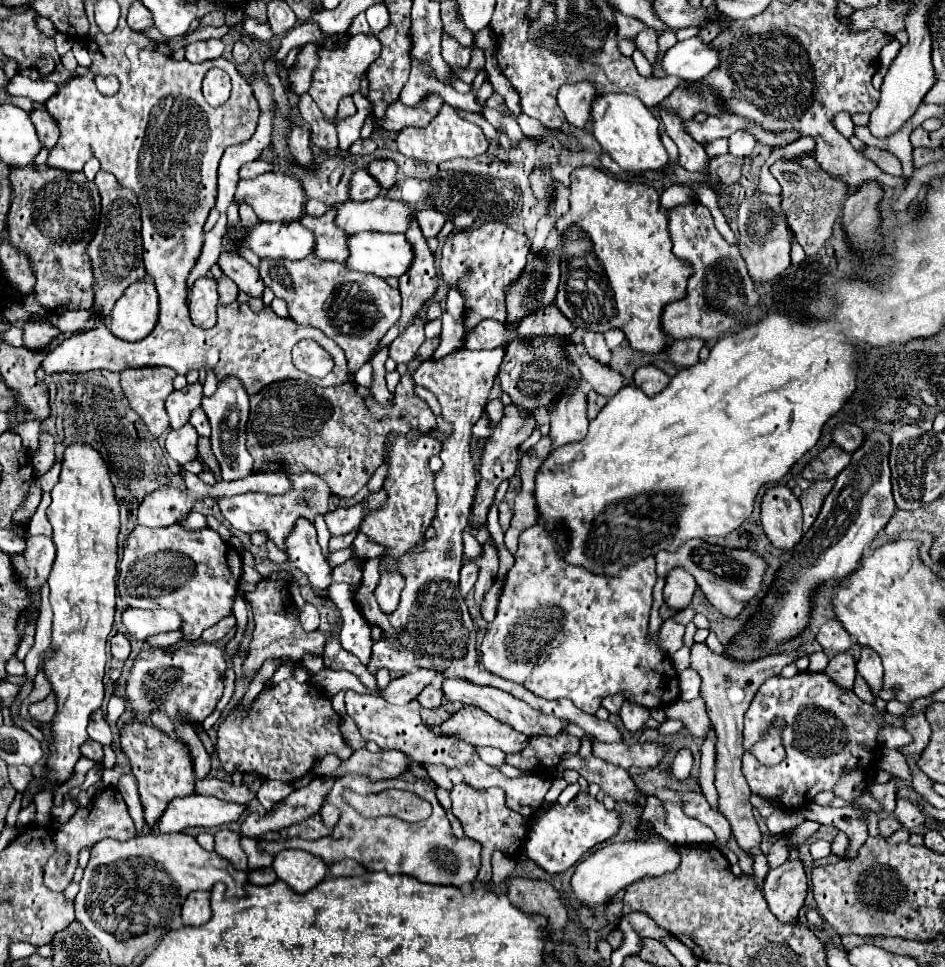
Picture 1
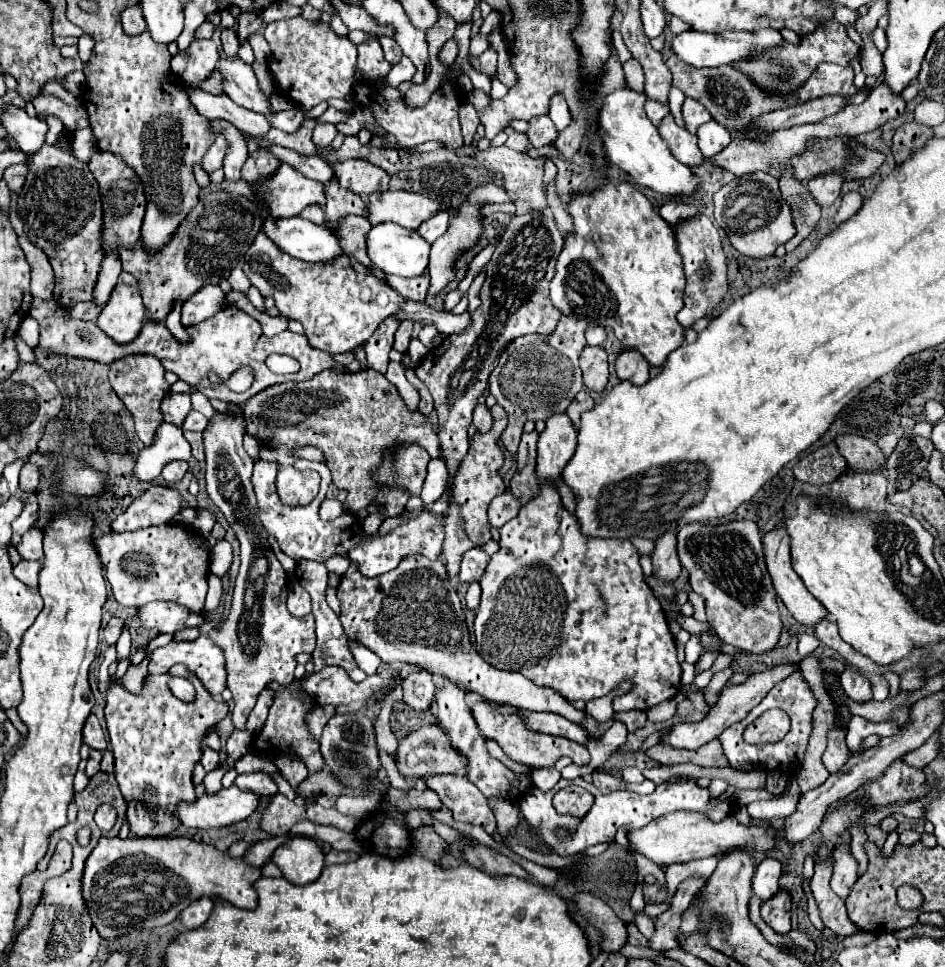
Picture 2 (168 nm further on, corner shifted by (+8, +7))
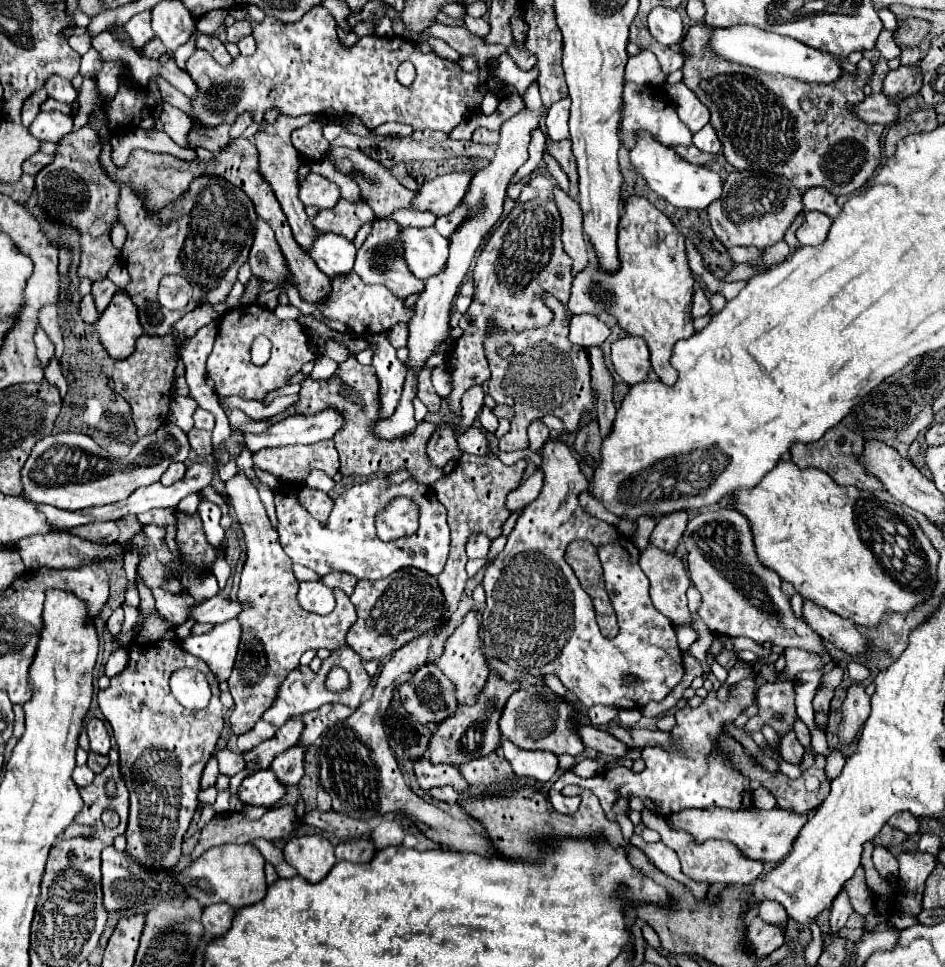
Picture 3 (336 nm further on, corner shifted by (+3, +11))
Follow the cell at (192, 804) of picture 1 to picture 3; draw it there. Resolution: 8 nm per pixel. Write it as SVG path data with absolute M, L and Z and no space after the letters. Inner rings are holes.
M259 770L257 774L243 780L239 788L239 800L249 806L271 808L287 794L287 786L277 780L271 770Z

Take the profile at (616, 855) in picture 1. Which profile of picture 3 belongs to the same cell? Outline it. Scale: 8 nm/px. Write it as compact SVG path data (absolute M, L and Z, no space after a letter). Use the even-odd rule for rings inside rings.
M773 808L773 810L681 810L679 814L669 816L671 824L675 830L687 830L695 842L705 842L705 840L729 840L741 848L741 852L747 858L761 860L761 862L771 862L777 864L785 854L789 854L799 830L805 826L807 816L797 814L793 810L785 808Z

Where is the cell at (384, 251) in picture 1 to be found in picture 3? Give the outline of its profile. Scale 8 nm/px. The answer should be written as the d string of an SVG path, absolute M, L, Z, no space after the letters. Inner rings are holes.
M403 228L399 242L409 270L419 280L429 280L445 270L449 242L435 228Z

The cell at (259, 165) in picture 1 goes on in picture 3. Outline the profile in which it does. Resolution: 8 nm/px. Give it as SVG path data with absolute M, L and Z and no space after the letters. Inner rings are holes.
M280 114L277 116L275 122L263 122L261 128L259 128L259 132L255 134L255 146L259 150L259 170L265 176L265 180L271 184L271 188L273 188L273 192L275 192L275 196L277 196L277 200L279 200L285 216L287 216L287 222L289 222L289 226L293 230L295 242L305 252L309 252L309 246L313 246L313 238L317 238L317 230L313 228L311 220L307 218L307 214L303 210L303 202L297 198L297 190L299 190L297 170L299 170L301 162L299 162L297 150L291 144L291 132L299 128L299 126L313 122L315 118L317 116L311 114L305 114L299 117Z

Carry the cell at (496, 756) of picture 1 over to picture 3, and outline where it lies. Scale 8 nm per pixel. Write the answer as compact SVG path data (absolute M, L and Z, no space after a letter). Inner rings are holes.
M503 738L501 754L509 760L517 776L533 778L537 782L547 782L557 772L557 756L553 752L523 750L515 746L511 740Z

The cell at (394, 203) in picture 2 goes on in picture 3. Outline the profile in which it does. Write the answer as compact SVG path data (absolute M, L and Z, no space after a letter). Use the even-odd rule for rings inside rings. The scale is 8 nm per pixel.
M451 172L437 176L421 186L415 194L413 210L425 212L431 210L435 216L453 212L465 198L473 174L471 172Z

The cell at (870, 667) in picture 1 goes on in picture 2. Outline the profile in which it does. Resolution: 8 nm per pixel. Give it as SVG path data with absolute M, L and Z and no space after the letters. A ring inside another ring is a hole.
M846 664L844 672L840 674L840 682L842 682L842 690L852 700L856 700L856 702L872 700L872 682L854 664Z

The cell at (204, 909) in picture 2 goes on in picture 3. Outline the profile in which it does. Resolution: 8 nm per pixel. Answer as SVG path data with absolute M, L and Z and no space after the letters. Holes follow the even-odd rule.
M213 904L203 910L201 922L203 922L205 930L213 938L217 938L217 936L223 936L231 928L233 916L235 916L235 908L229 908L227 904Z

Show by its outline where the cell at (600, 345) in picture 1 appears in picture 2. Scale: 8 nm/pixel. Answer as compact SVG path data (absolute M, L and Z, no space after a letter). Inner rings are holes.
M584 346L580 354L584 386L590 392L602 392L608 382L608 354L602 346Z

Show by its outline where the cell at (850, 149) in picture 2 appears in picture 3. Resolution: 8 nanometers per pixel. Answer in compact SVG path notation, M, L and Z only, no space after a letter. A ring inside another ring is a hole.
M695 24L685 34L681 46L685 48L685 64L683 64L683 82L697 94L697 98L709 108L711 124L723 144L725 160L737 170L761 170L787 176L797 190L805 192L809 188L821 186L831 190L833 196L847 196L861 188L871 174L877 170L881 158L881 134L885 130L883 124L867 124L861 122L853 114L853 106L865 98L863 86L865 76L873 72L873 64L869 60L859 62L859 78L853 80L847 72L841 80L821 86L821 84L805 84L793 78L763 74L749 66L741 66L737 62L729 62L709 50L709 24Z

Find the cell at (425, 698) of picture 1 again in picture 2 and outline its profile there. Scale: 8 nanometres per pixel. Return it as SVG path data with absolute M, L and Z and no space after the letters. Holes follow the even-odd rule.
M412 672L402 682L404 702L414 710L428 710L434 700L434 682L428 672Z

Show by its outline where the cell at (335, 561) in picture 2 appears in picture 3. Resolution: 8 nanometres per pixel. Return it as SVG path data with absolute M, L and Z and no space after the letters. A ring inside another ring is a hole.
M331 572L327 576L321 578L329 588L339 588L343 590L347 596L353 592L355 584L357 584L357 578L351 576L351 574L345 574L345 572Z

